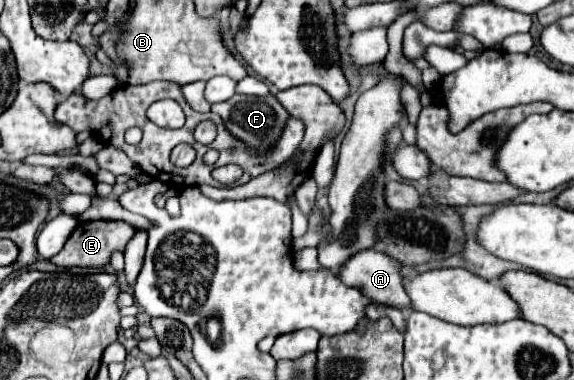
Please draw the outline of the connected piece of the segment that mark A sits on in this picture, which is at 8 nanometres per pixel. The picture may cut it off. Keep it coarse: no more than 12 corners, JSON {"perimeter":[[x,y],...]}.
{"perimeter":[[362,251],[340,281],[370,301],[412,311],[402,263]]}

